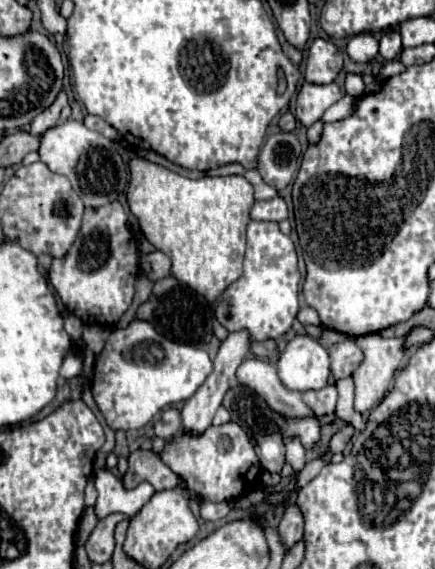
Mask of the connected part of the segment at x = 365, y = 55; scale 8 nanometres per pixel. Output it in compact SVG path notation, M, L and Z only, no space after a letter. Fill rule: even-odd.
M360 33L360 35L354 35L348 41L346 51L348 51L352 61L366 63L366 61L370 61L370 59L374 59L378 55L378 41L376 41L376 37L372 33Z

